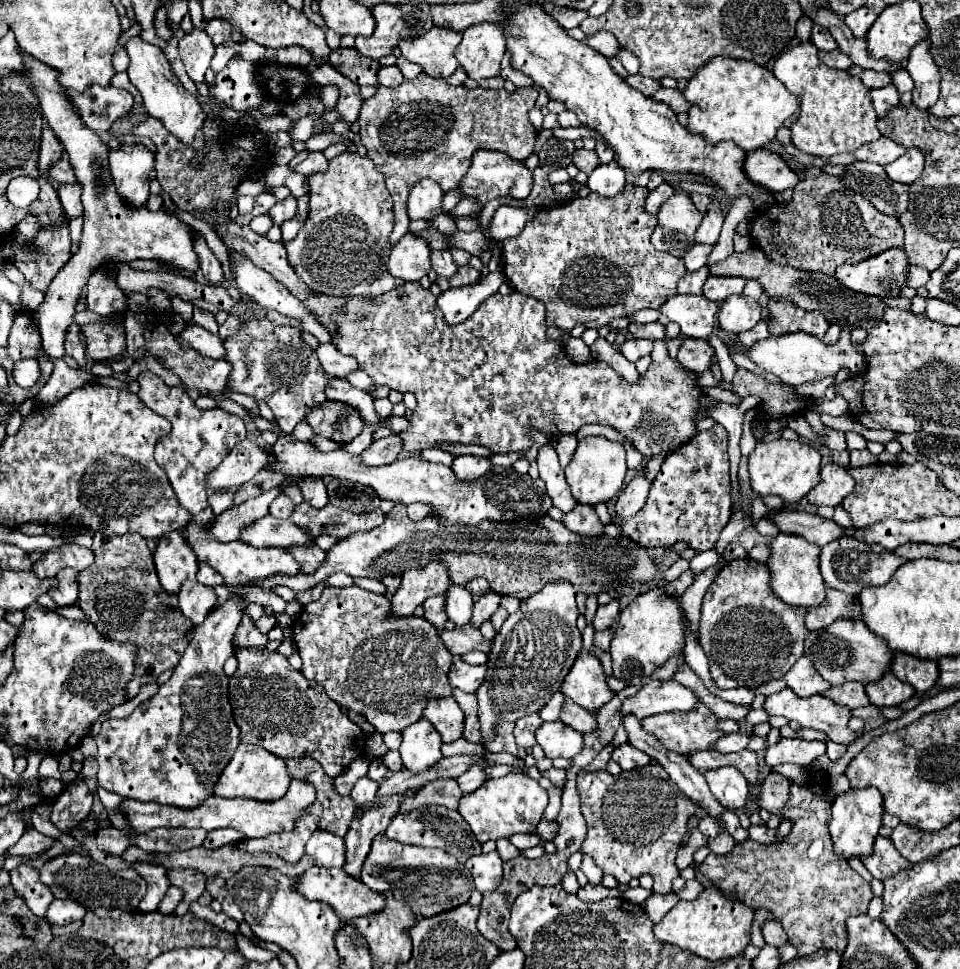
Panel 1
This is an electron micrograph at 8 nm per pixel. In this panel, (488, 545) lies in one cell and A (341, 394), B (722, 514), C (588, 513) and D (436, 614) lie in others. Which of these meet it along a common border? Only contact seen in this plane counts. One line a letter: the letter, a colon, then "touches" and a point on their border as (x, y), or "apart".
A: apart
B: touches (636, 541)
C: touches (578, 533)
D: apart

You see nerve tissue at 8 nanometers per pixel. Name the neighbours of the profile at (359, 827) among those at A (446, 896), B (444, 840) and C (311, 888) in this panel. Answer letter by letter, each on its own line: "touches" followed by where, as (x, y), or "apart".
A: touches (371, 844)
B: touches (390, 821)
C: touches (348, 875)

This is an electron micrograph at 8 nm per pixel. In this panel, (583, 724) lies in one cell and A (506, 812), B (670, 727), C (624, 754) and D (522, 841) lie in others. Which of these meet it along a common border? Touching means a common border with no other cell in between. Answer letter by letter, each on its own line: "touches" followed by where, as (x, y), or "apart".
A: apart
B: apart
C: apart
D: apart

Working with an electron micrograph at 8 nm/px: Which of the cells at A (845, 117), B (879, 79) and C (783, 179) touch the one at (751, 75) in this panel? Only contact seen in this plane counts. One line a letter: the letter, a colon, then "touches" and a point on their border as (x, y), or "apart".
A: touches (788, 89)
B: apart
C: touches (754, 150)

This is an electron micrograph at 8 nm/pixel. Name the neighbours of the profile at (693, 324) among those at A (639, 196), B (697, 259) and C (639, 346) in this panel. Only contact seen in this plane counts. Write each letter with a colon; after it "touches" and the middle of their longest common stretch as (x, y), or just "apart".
A: touches (665, 300)
B: apart
C: apart

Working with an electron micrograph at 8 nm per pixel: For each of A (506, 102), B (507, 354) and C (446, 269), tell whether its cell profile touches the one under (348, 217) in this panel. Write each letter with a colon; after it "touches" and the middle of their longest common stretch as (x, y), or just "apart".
A: touches (388, 192)
B: touches (361, 296)
C: apart

